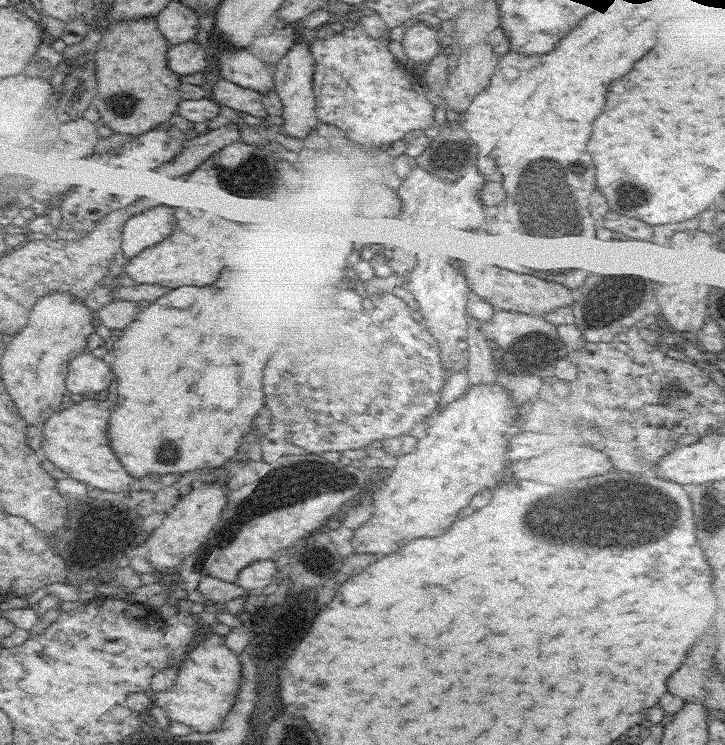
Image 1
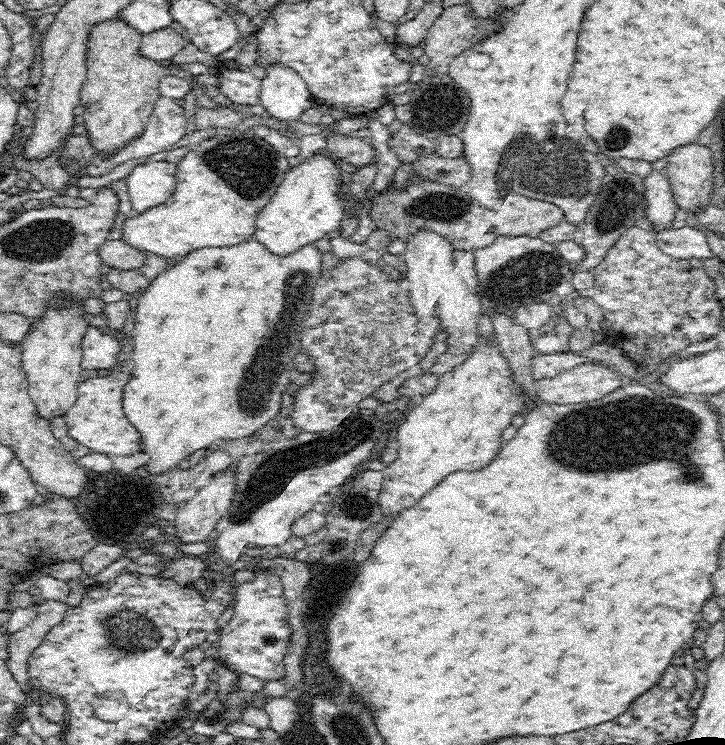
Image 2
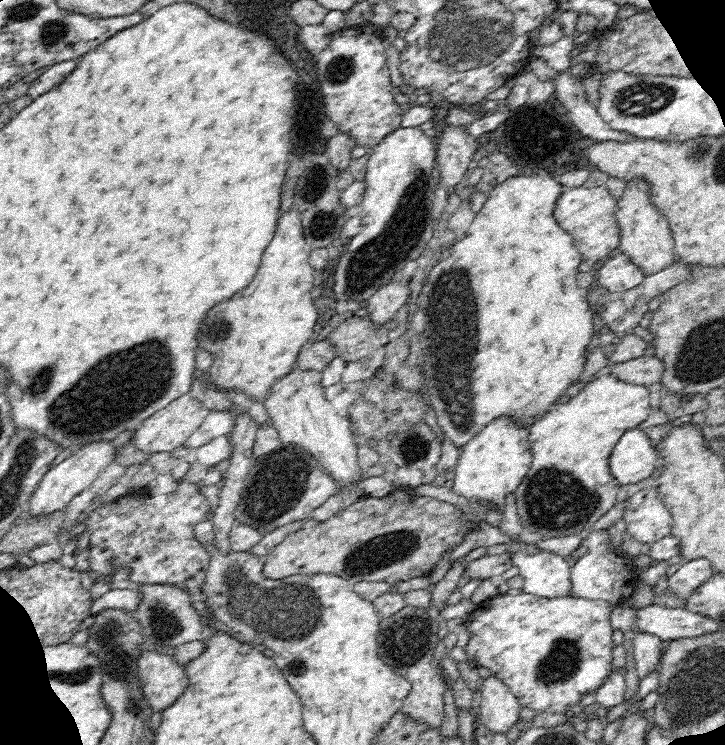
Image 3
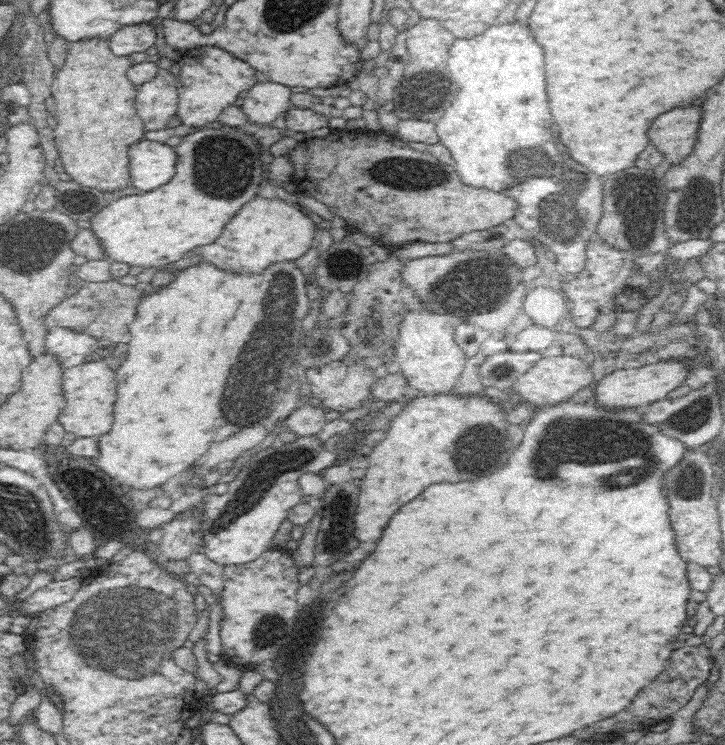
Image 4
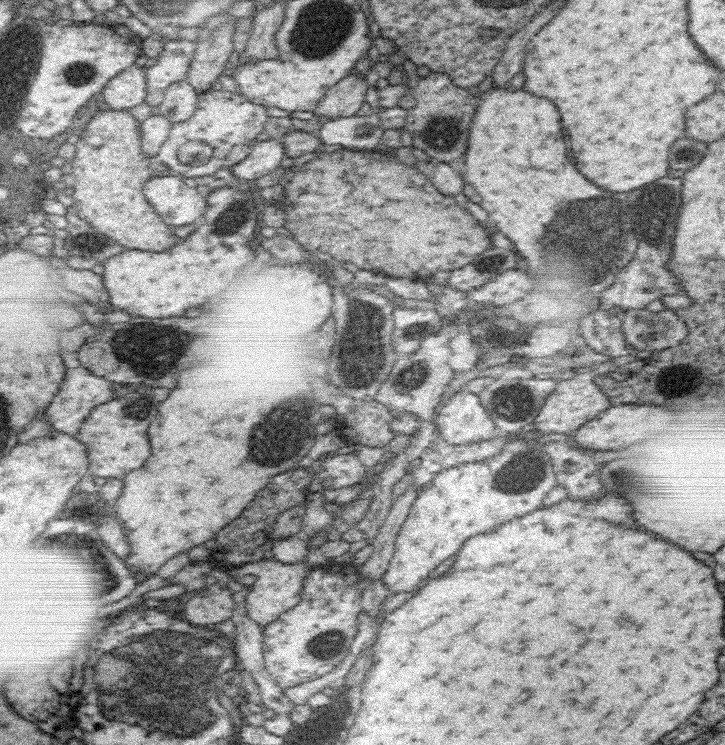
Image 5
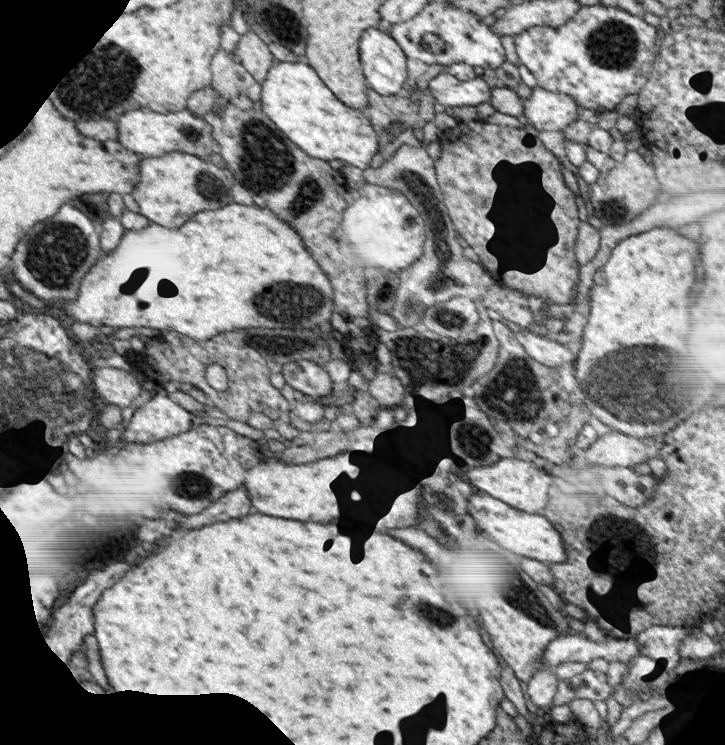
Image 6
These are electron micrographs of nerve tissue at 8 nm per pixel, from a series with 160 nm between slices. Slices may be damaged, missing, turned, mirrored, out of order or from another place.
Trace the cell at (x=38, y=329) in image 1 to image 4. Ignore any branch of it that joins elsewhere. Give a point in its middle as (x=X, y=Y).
(x=21, y=423)

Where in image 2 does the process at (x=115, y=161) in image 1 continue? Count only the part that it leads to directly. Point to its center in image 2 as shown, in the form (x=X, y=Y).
(x=167, y=126)

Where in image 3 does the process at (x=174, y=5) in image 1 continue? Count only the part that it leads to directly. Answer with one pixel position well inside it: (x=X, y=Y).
(x=717, y=598)

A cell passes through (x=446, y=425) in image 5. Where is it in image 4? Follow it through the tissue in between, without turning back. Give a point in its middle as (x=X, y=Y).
(x=431, y=362)

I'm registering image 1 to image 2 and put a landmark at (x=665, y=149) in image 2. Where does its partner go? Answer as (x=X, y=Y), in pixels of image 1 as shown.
(x=671, y=220)

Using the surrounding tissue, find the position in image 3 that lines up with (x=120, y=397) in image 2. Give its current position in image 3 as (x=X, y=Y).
(x=575, y=245)

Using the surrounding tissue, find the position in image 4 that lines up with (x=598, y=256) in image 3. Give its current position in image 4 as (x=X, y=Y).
(x=97, y=369)

